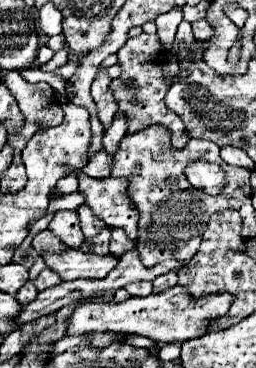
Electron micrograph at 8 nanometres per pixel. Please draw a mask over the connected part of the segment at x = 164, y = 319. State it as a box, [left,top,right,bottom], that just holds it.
[68,285,234,343]

